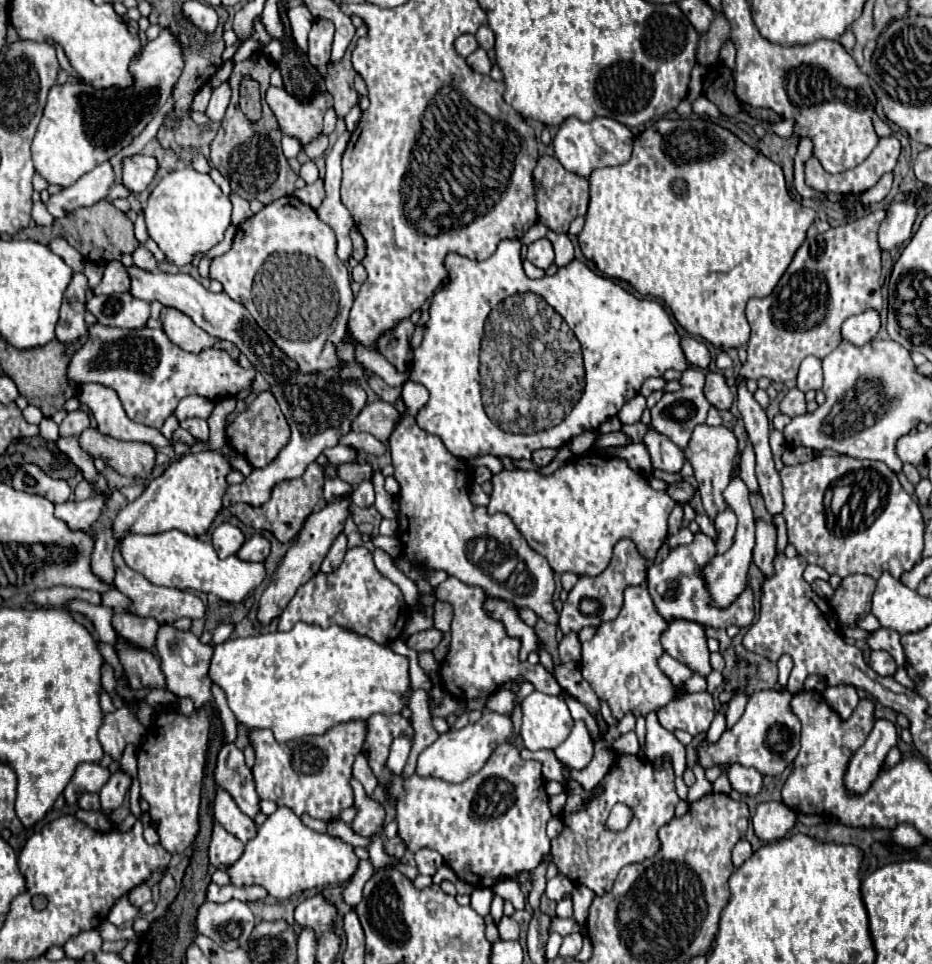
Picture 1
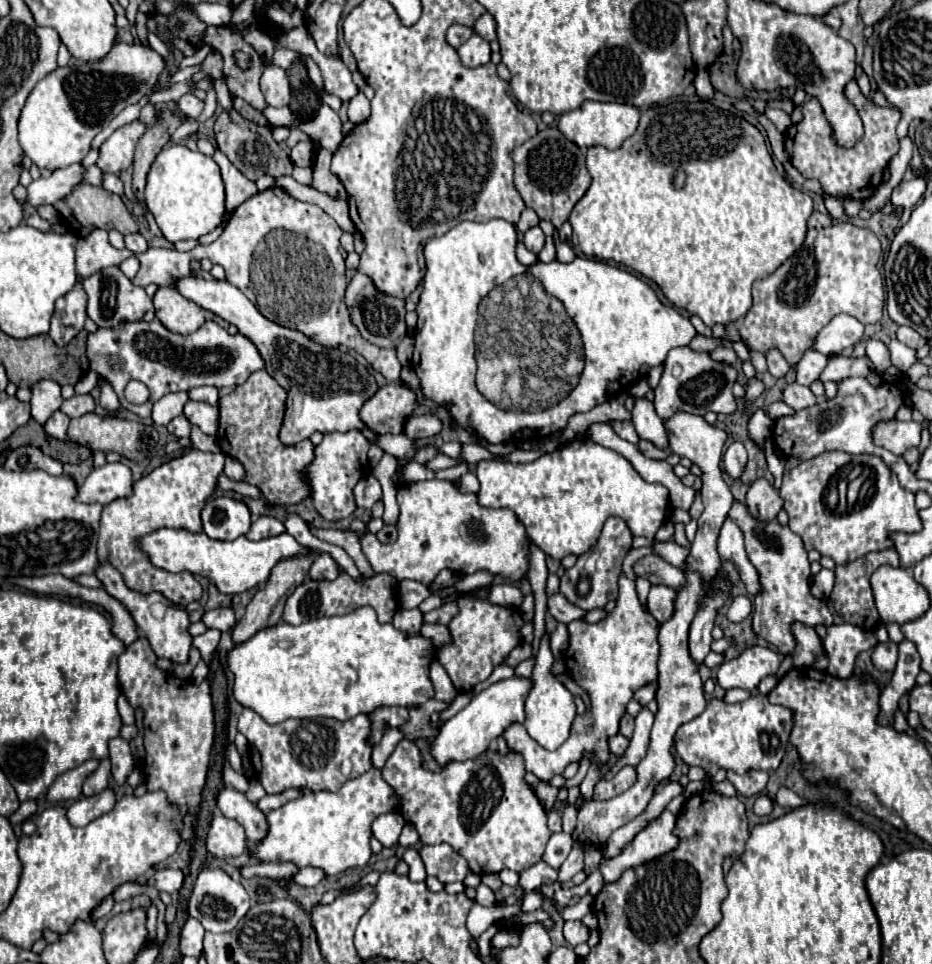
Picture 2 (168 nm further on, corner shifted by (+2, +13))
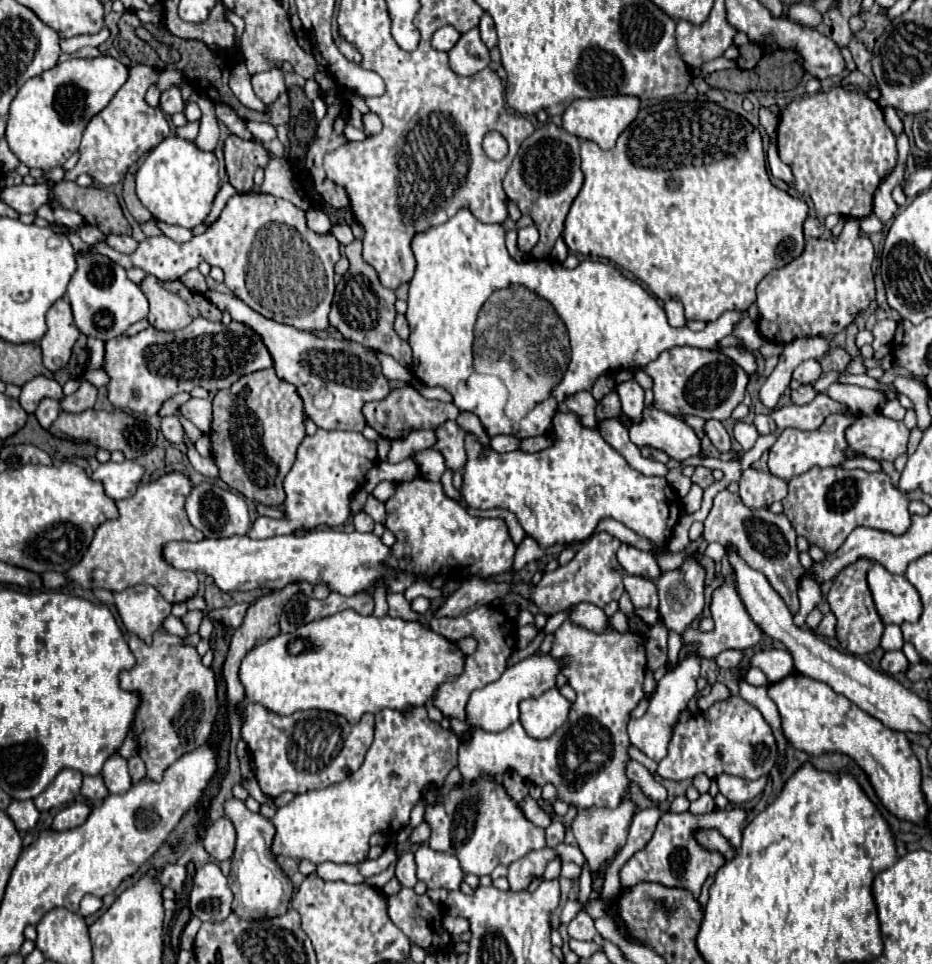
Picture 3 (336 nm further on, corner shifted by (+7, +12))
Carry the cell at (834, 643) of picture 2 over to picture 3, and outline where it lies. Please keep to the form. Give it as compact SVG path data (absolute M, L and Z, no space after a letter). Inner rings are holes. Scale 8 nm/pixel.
M832 613L824 615L822 623L818 625L818 635L822 635L822 637L836 637L836 617Z

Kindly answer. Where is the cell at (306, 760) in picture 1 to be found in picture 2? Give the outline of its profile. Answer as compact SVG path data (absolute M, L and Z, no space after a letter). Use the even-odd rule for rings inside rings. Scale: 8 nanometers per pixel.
M245 708L239 716L239 732L249 740L249 758L257 780L267 794L277 794L287 788L309 790L339 790L347 780L365 774L371 764L371 718L367 714L339 722L335 718L289 718L281 724L267 724L261 716Z

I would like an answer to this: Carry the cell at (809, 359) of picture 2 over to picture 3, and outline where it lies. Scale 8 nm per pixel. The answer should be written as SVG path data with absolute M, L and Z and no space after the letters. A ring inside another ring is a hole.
M808 359L808 361L802 361L802 363L794 369L792 379L800 381L800 383L812 383L812 381L816 381L820 375L822 375L820 363L818 363L816 359Z

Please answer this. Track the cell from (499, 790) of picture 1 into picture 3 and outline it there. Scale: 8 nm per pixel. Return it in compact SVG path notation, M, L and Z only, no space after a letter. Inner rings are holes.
M478 777L476 781L472 781L470 787L462 787L460 783L456 787L452 787L452 791L448 795L444 795L440 801L436 799L440 797L440 785L432 785L424 791L424 801L426 801L426 809L424 809L424 821L430 825L430 847L434 851L446 851L458 857L462 871L464 873L474 873L478 877L482 875L490 875L494 871L496 865L510 865L512 861L522 859L526 853L536 851L536 849L544 849L546 847L546 835L542 827L536 827L522 811L522 807L518 805L518 801L514 801L508 791L504 789L504 785L496 783L494 777Z

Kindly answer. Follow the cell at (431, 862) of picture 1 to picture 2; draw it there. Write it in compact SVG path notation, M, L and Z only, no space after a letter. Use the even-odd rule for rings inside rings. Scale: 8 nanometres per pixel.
M449 844L423 846L421 858L427 868L427 876L439 878L443 884L447 882L463 882L469 872L467 860L457 854Z

